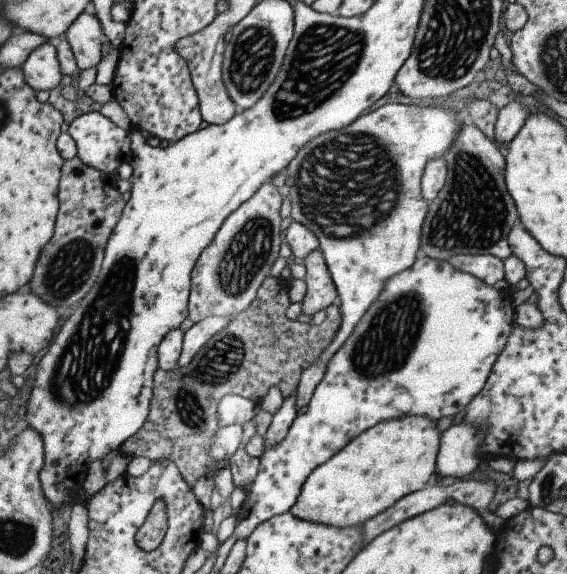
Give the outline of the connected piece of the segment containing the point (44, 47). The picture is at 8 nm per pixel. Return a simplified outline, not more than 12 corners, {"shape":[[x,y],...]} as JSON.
{"shape":[[38,45],[20,65],[35,92],[61,79],[56,51]]}

